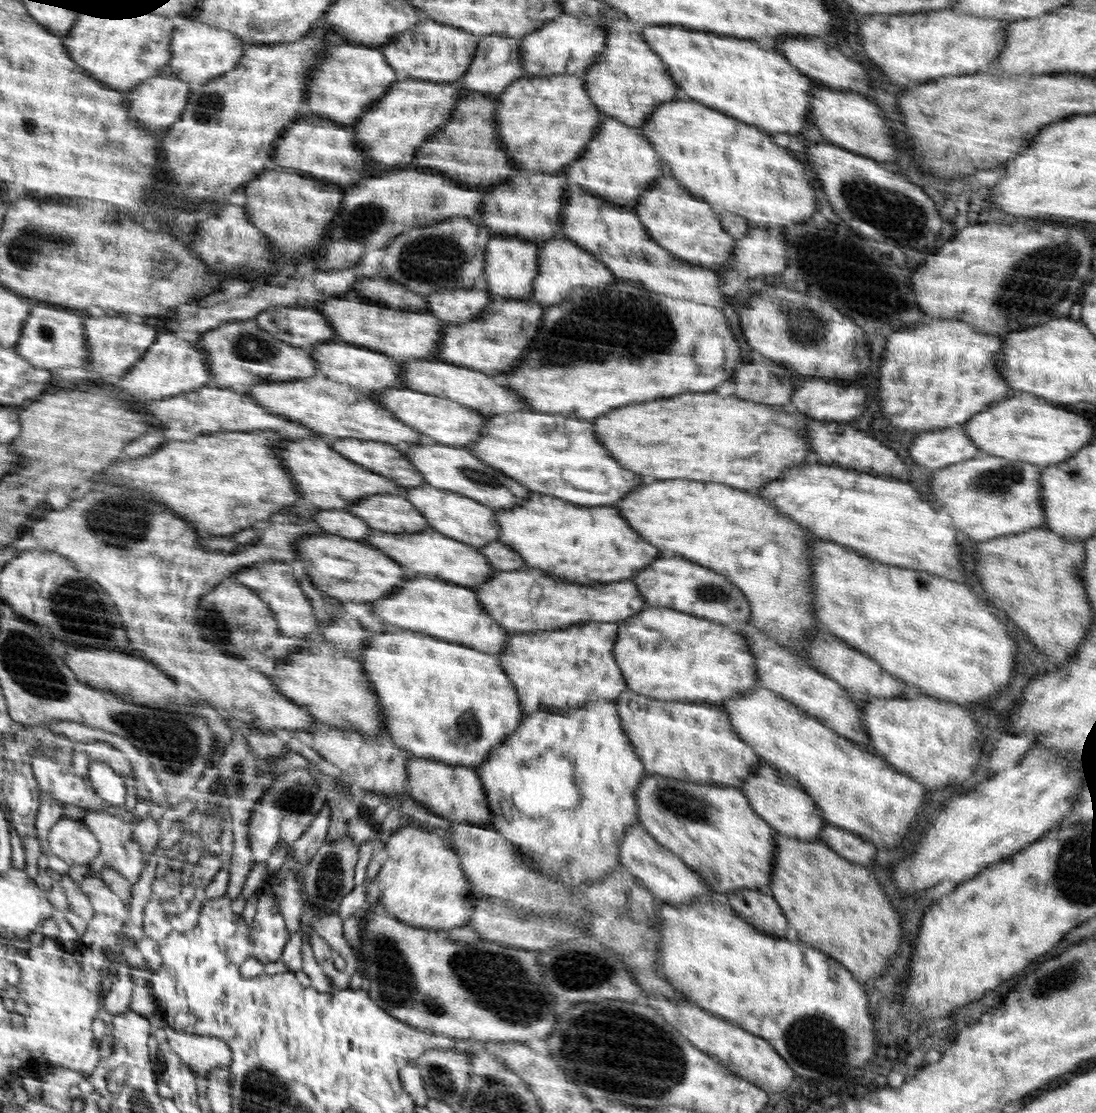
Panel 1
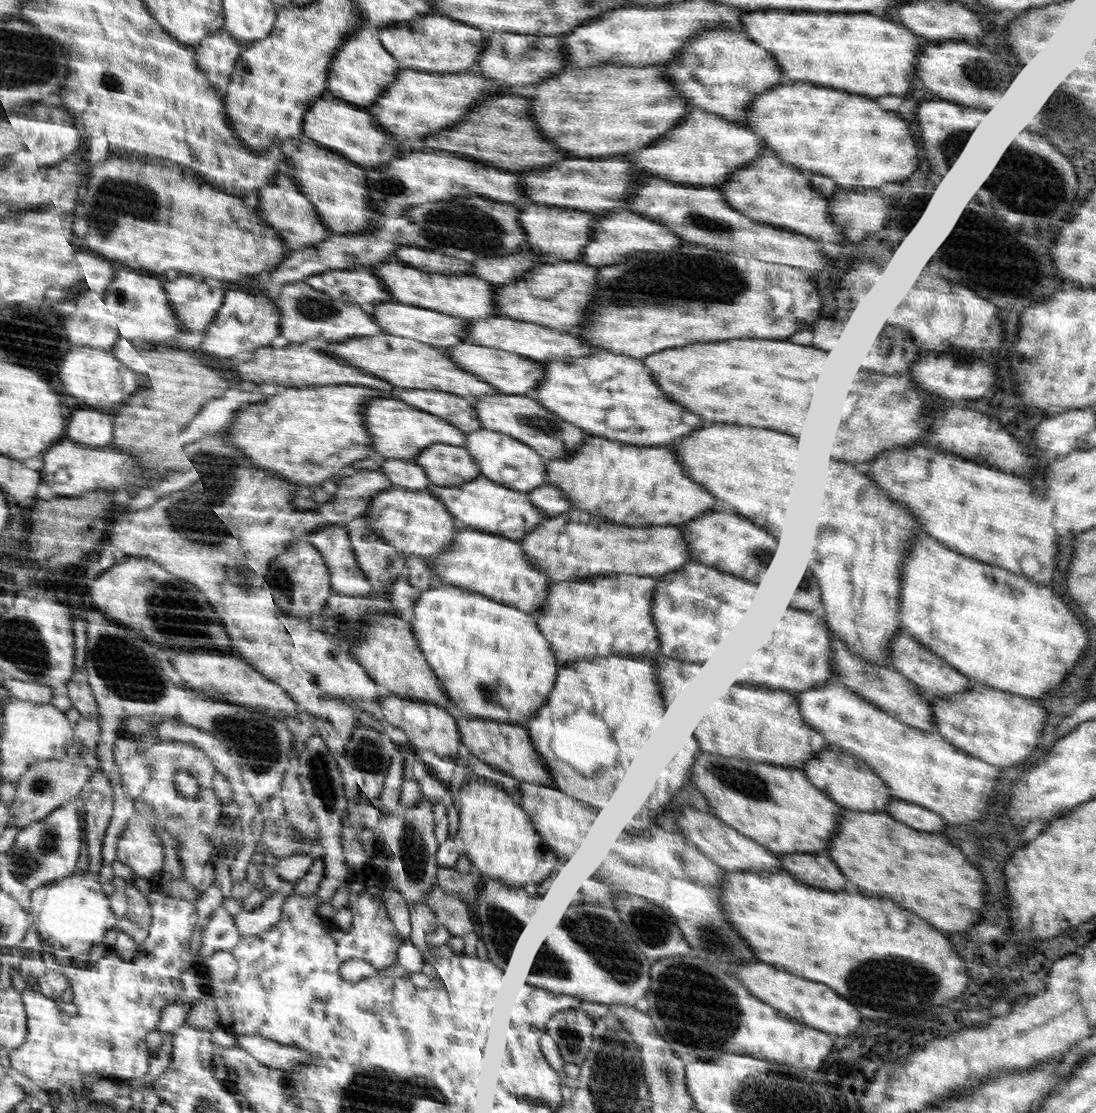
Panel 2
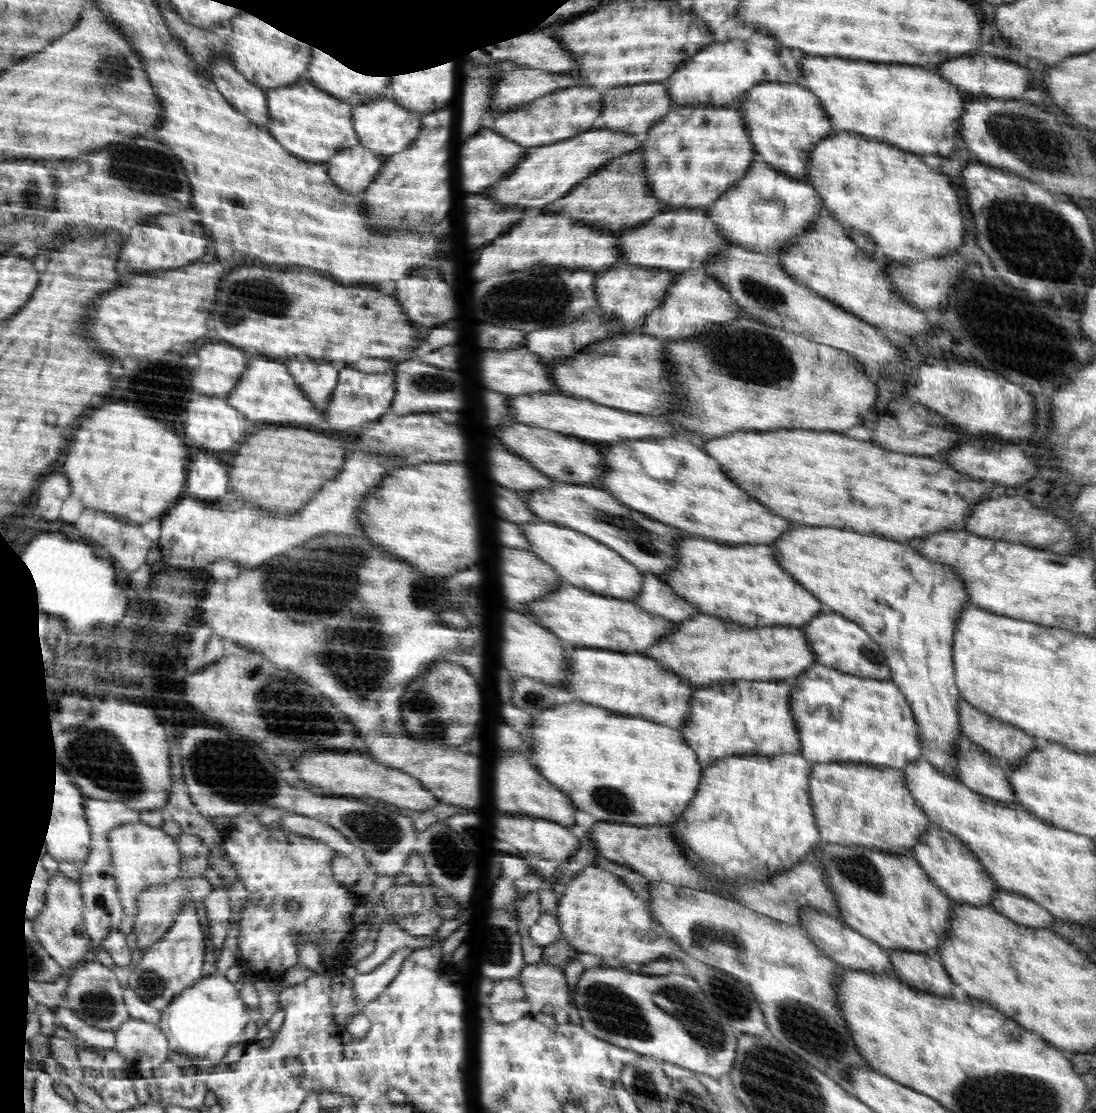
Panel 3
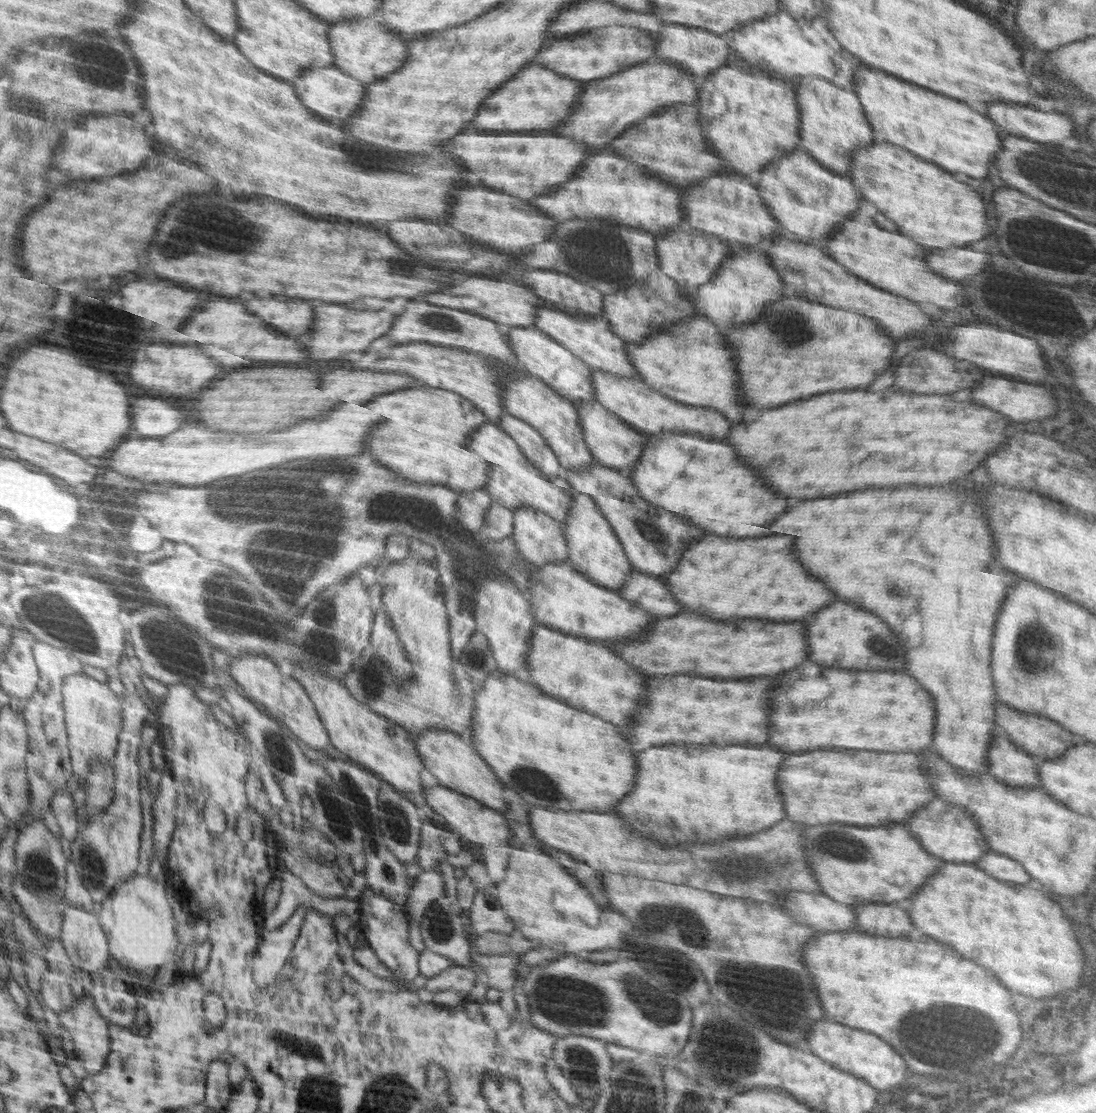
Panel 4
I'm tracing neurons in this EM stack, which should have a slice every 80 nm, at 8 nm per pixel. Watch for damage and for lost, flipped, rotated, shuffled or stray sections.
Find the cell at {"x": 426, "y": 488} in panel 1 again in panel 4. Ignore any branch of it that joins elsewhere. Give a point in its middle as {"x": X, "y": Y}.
{"x": 592, "y": 544}

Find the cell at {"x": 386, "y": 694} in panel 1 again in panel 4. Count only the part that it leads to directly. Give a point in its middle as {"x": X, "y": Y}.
{"x": 558, "y": 758}

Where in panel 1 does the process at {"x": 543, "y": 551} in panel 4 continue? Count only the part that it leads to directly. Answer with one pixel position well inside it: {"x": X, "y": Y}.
{"x": 388, "y": 513}

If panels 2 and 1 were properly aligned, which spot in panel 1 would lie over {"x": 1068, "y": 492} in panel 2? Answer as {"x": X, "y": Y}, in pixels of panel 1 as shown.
{"x": 971, "y": 499}

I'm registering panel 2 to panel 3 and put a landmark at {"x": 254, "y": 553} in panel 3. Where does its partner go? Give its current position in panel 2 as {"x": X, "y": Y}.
{"x": 151, "y": 488}

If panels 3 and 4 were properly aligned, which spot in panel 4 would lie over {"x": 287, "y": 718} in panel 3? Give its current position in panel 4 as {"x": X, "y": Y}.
{"x": 219, "y": 608}

